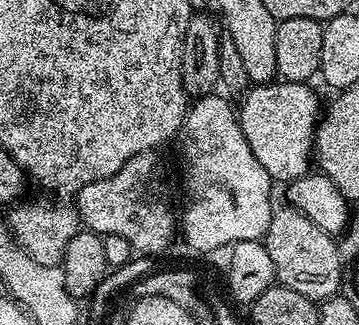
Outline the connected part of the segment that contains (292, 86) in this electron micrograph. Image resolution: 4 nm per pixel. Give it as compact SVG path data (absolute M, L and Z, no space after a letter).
M276 79L248 88L237 109L239 126L257 155L257 163L265 167L272 182L290 183L306 177L313 165L315 132L321 117L319 97L310 84Z

